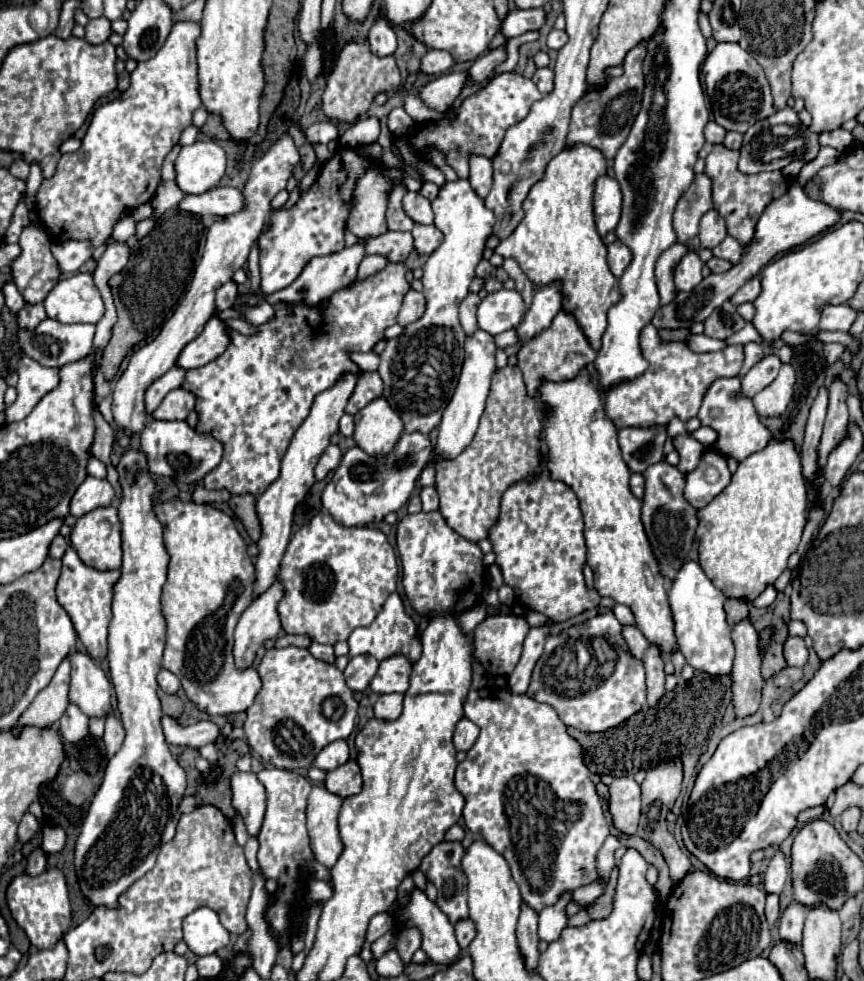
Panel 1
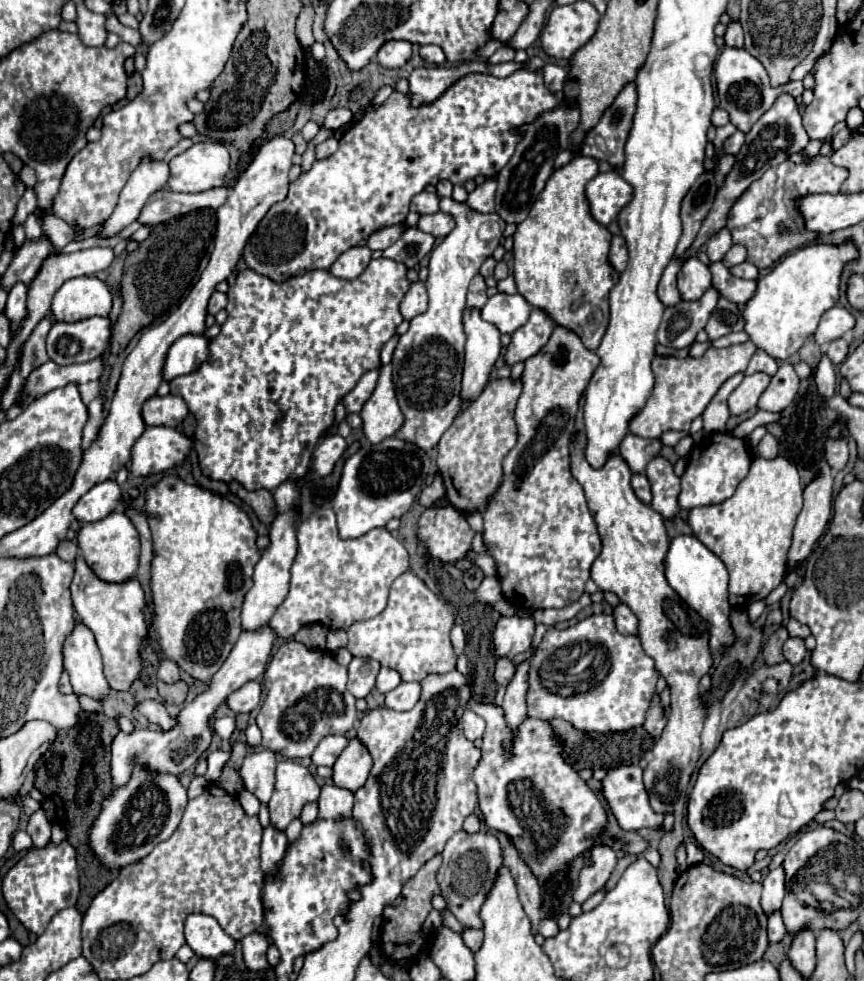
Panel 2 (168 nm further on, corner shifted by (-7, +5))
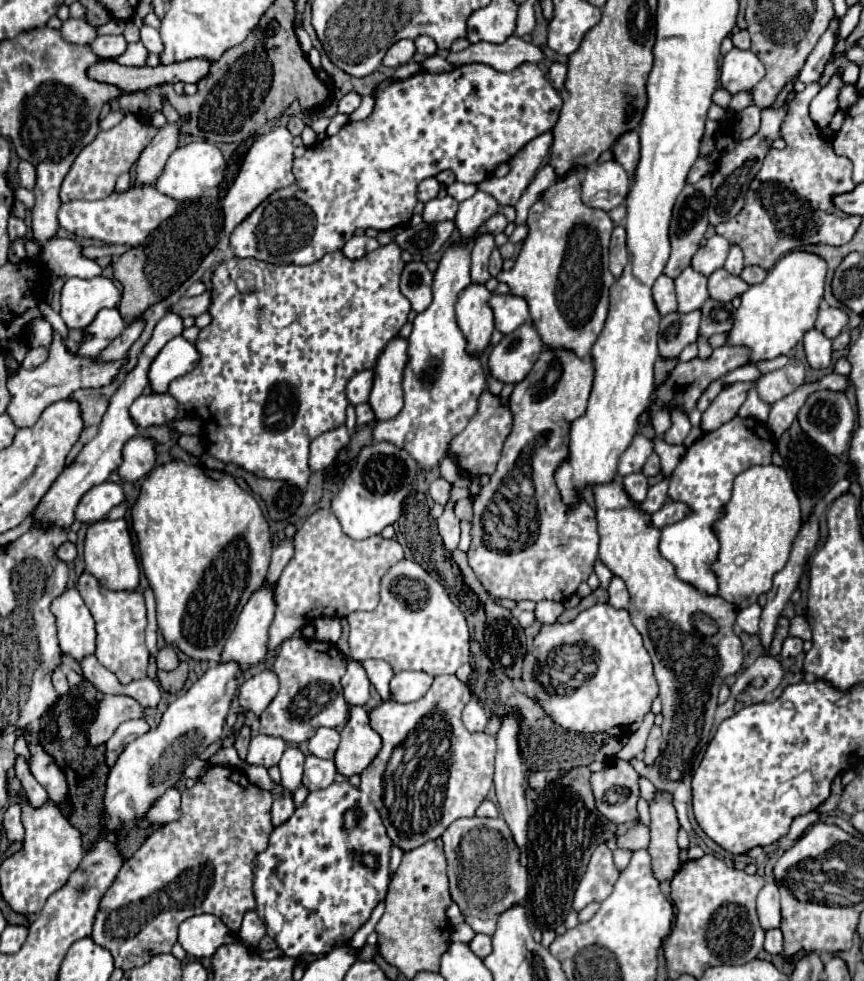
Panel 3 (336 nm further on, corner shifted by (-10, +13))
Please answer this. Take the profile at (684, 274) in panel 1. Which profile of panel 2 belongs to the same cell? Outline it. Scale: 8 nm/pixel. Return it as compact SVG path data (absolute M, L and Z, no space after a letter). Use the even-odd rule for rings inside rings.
M690 257L678 273L678 289L682 299L688 301L700 299L710 285L712 285L710 269L698 257Z

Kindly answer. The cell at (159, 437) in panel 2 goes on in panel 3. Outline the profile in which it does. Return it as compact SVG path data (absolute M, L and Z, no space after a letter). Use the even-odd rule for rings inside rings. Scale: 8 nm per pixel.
M133 437L123 447L123 461L117 469L123 481L137 481L155 467L155 443L145 437Z

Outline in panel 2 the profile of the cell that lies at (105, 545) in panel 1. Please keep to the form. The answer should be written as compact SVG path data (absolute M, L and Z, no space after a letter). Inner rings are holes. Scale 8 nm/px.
M112 511L108 517L94 521L94 523L84 523L80 527L80 539L78 547L82 551L82 557L90 565L90 569L104 581L126 581L130 579L140 561L140 537L132 521L122 513L122 511Z

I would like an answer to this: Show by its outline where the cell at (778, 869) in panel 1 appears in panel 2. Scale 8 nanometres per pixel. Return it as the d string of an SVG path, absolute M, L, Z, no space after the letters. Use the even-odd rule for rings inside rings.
M782 867L772 869L766 879L762 881L764 891L762 891L762 909L766 911L766 915L774 913L776 909L780 909L782 899L786 895L786 873Z

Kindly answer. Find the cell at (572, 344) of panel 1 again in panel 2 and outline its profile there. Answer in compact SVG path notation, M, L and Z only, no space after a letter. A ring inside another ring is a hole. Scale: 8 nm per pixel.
M558 325L548 343L526 361L522 373L524 387L516 407L518 443L502 463L504 481L484 513L484 543L496 559L502 593L520 609L568 607L578 601L584 593L584 583L590 579L590 567L600 553L600 537L584 489L570 473L570 437L574 433L578 399L598 363L598 355L586 349L576 333Z

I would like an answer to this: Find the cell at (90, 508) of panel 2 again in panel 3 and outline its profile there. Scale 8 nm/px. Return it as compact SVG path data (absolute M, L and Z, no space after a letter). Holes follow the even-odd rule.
M101 483L89 489L77 505L75 519L81 523L97 523L101 521L115 505L123 503L123 489L119 483Z

